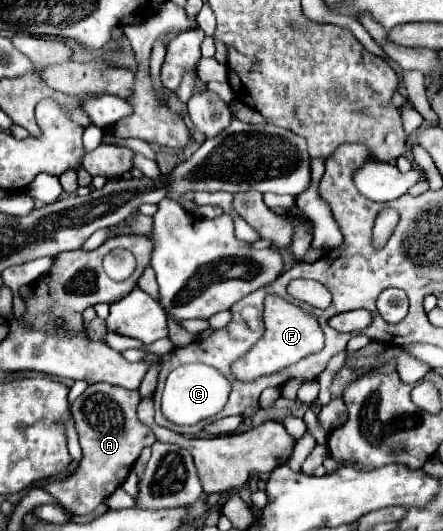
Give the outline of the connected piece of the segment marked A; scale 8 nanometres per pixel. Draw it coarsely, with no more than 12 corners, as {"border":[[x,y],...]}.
{"border":[[90,385],[72,415],[82,459],[44,485],[92,513],[156,441],[138,391]]}

